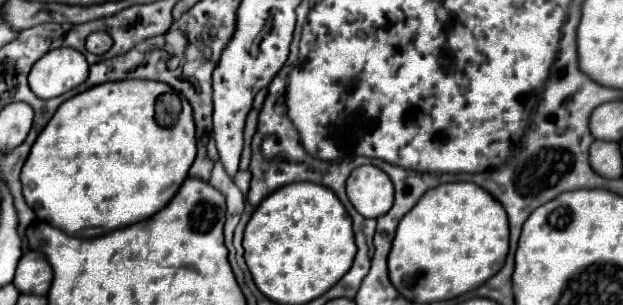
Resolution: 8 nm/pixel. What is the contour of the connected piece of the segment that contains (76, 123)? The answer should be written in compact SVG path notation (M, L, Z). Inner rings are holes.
M152 80L108 82L108 84L94 86L94 88L86 90L86 92L82 92L82 94L66 100L56 110L56 114L52 116L52 120L46 124L46 128L40 132L40 136L36 138L36 142L34 142L34 146L30 150L28 162L22 166L20 182L22 182L22 194L24 194L26 204L34 210L34 214L36 214L36 218L40 222L48 222L50 226L60 228L60 230L64 230L64 234L71 234L72 236L76 236L76 238L96 238L96 236L108 234L112 230L126 228L130 224L136 224L136 222L142 222L146 218L150 218L152 214L156 214L158 210L162 210L174 198L174 194L180 190L180 186L188 178L188 170L190 170L190 166L192 166L192 162L196 158L196 154L194 154L194 148L196 148L194 130L190 130L190 132L176 132L174 130L174 134L170 134L168 128L186 130L186 100L182 100L182 96L176 90L172 90L168 84L164 84L164 82L152 82Z

